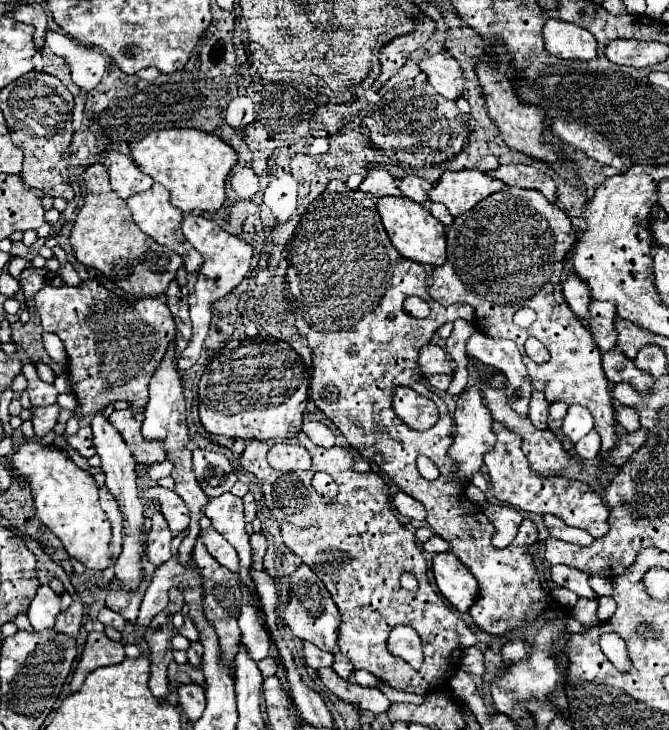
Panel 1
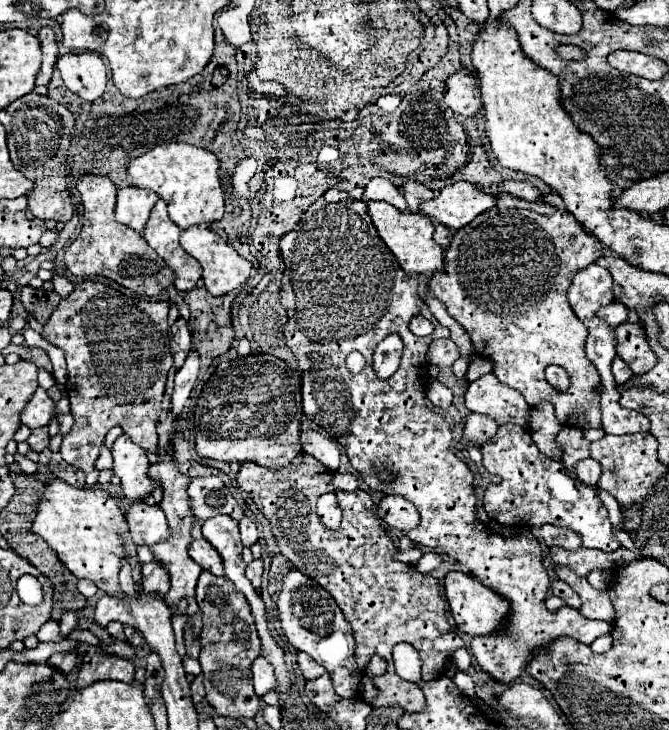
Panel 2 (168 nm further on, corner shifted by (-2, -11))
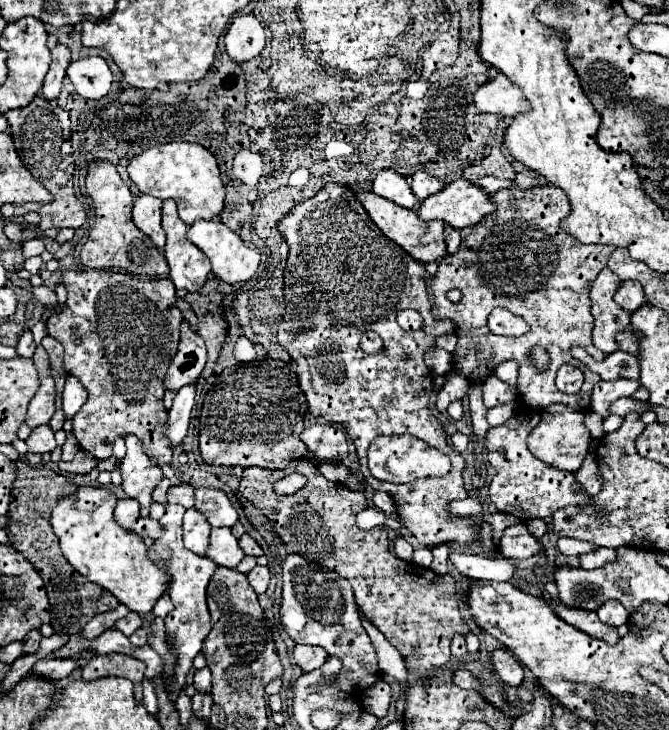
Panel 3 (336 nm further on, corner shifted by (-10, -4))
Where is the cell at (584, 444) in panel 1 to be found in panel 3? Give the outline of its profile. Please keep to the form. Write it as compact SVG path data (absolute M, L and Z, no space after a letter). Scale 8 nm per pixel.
M588 453L584 465L580 467L580 471L574 475L576 481L580 483L582 491L588 495L588 497L594 497L600 489L602 489L602 481L600 481L600 475L598 475L598 465L594 461L594 455Z

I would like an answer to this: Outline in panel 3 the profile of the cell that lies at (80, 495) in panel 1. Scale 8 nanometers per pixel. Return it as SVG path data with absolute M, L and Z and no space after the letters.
M80 487L76 497L60 499L56 509L50 513L50 525L60 541L60 549L66 561L80 575L110 591L130 611L146 615L168 591L170 573L150 561L148 547L142 543L140 537L122 529L114 521L116 501L118 499L110 489Z

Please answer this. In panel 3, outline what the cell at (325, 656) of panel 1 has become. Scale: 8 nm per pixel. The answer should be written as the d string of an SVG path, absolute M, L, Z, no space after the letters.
M296 645L294 647L294 659L296 665L302 671L312 671L318 669L320 665L324 665L328 653L322 647L308 647L308 645Z

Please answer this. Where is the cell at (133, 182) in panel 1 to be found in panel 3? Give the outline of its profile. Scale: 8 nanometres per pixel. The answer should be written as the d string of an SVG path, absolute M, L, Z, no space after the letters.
M136 195L134 199L134 225L144 231L152 243L160 249L160 253L164 253L164 229L160 225L160 209L162 209L162 201L150 195Z

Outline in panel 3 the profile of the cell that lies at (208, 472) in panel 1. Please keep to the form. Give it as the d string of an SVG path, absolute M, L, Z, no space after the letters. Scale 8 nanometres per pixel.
M198 487L196 491L196 507L208 519L212 527L234 527L238 521L238 513L232 507L232 501L218 489Z

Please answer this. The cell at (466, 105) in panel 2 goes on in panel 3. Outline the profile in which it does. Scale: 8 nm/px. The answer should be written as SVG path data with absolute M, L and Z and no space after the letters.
M498 75L496 79L490 79L486 85L482 85L474 93L474 105L482 113L494 113L500 117L516 117L518 113L530 109L530 103L526 97L522 97L522 89L512 85L506 75Z

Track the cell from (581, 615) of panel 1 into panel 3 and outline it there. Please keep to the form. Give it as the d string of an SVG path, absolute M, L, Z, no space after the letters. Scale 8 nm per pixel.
M608 601L608 603L604 603L596 613L598 613L598 617L600 617L602 623L614 625L614 627L624 625L624 623L630 619L628 611L626 611L620 603L616 603L616 601Z

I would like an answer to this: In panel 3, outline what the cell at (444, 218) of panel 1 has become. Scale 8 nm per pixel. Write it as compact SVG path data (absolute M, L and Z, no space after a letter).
M446 225L446 227L444 227L444 239L446 239L448 255L456 253L458 247L460 247L460 231L458 231L458 229L450 229L450 225Z

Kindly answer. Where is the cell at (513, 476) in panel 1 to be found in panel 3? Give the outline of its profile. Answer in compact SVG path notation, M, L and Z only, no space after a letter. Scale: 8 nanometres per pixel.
M518 413L504 425L492 427L486 433L488 459L490 465L496 469L496 477L490 483L490 501L496 505L498 511L516 515L522 521L530 521L536 517L538 519L552 517L552 513L556 513L566 505L586 507L592 503L592 499L580 489L574 473L558 471L550 465L544 465L528 451L526 439L538 423L540 413Z

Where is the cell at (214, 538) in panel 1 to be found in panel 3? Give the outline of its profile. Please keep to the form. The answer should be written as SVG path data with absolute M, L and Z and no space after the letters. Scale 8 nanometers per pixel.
M188 509L184 515L184 545L186 549L204 555L206 547L208 547L208 539L210 539L210 523L206 521L206 517L202 517L202 513L198 513L198 509Z

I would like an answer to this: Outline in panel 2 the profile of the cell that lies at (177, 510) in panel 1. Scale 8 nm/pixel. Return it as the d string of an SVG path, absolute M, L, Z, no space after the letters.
M144 500L134 502L126 514L126 522L134 544L152 546L170 536L170 526L166 524L166 516L162 516L162 508L158 508L158 504L146 504Z

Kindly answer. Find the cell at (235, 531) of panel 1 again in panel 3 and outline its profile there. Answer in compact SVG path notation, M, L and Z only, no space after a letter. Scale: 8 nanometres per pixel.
M222 527L222 529L212 529L210 545L206 549L206 557L212 559L220 567L234 569L242 561L244 551L240 549L238 539L232 535L232 531Z

